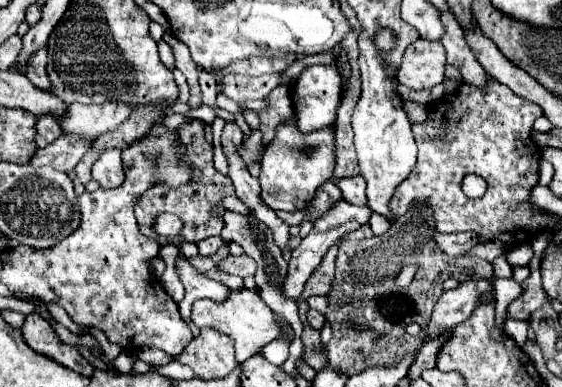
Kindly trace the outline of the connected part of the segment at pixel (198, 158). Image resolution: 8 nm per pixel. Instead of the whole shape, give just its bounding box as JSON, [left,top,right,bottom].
[136,120,248,242]

